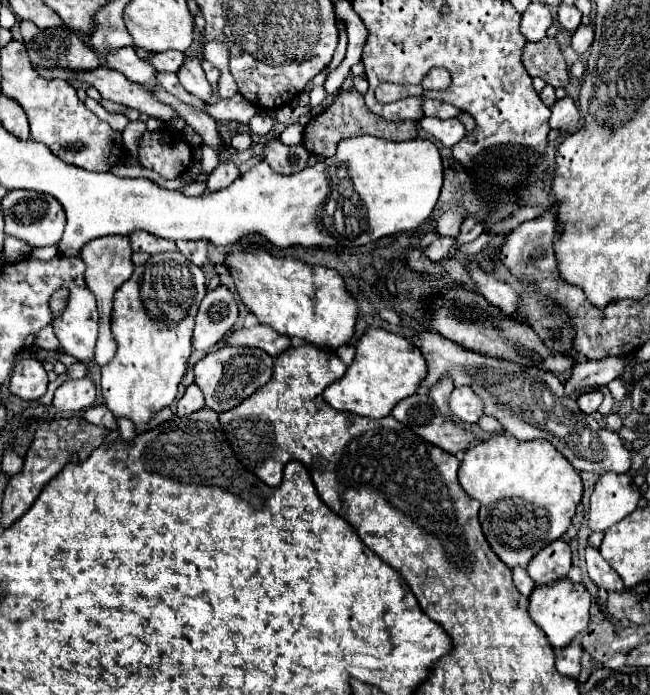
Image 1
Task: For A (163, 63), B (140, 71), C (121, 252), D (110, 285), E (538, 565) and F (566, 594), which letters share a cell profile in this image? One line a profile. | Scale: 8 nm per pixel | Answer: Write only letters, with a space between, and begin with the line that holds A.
A
B
C D
E
F

